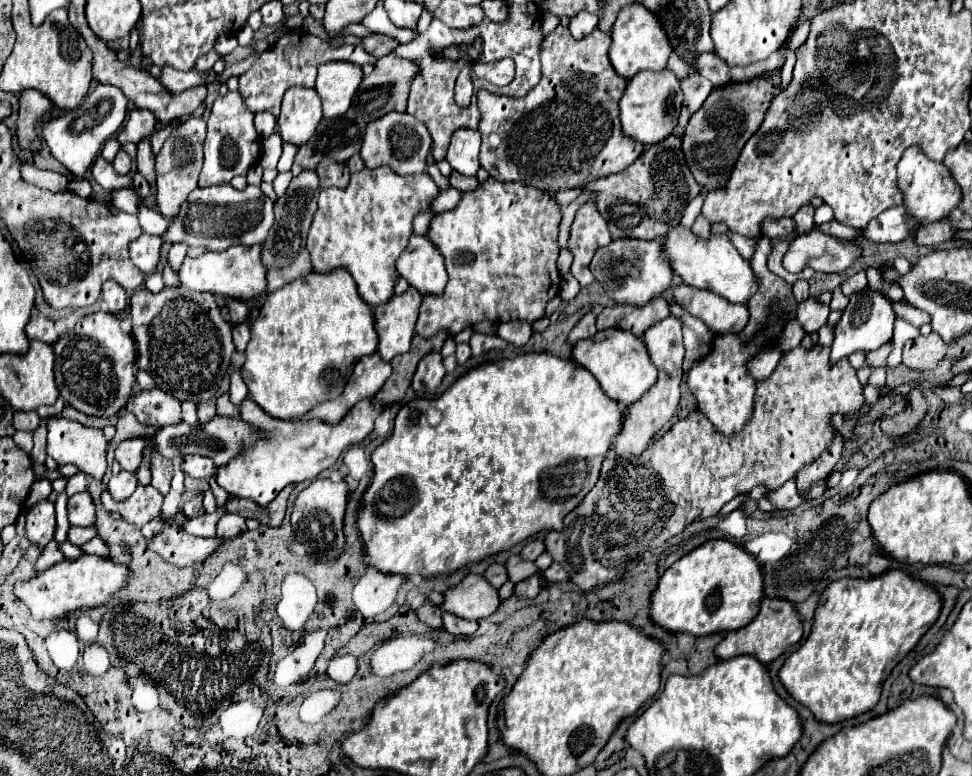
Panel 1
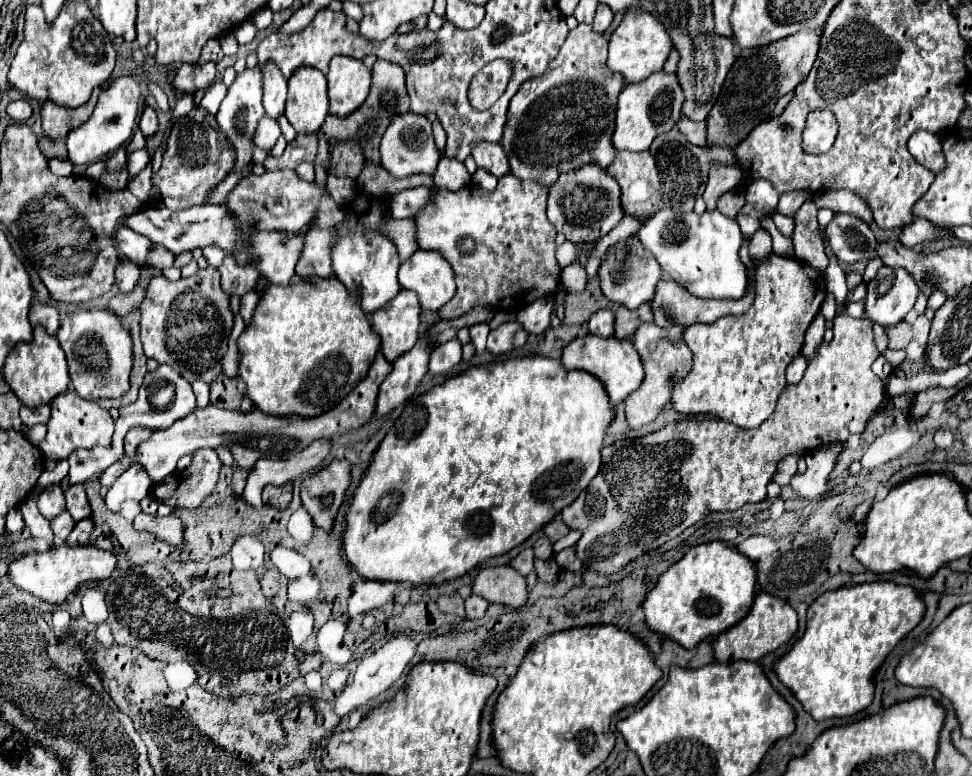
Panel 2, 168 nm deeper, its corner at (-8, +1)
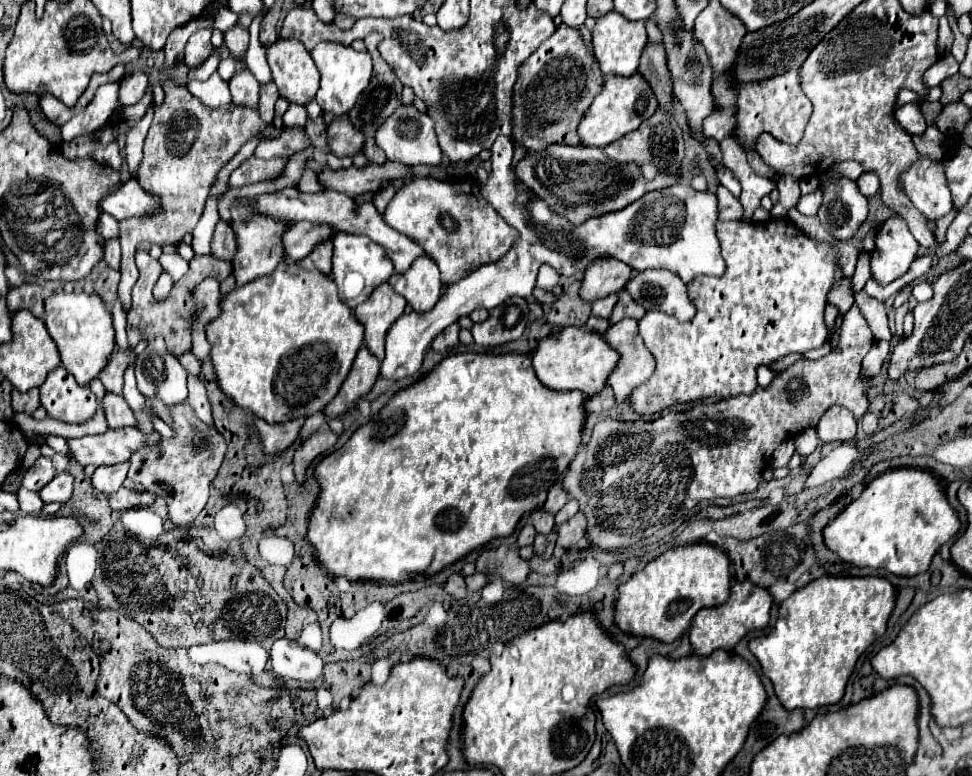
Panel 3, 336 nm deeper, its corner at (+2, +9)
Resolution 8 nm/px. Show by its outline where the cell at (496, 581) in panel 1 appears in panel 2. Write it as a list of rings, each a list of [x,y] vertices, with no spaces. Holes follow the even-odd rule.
[[[526,548],[526,550],[522,550],[516,558],[512,558],[512,560],[510,560],[510,566],[512,566],[516,572],[520,572],[522,576],[528,576],[528,574],[532,572],[532,568],[534,568],[532,548]]]

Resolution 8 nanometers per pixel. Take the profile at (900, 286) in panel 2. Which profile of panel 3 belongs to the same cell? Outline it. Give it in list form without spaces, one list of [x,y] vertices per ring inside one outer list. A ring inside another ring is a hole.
[[[892,214],[876,232],[876,250],[870,254],[872,276],[880,284],[900,278],[916,260],[918,248],[920,246],[910,234],[904,218],[900,214]]]

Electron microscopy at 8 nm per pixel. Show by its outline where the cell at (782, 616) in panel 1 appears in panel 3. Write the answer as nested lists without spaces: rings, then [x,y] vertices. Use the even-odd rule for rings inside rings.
[[[734,582],[730,586],[730,598],[722,606],[712,606],[708,610],[700,610],[696,618],[690,624],[690,644],[694,654],[708,656],[714,650],[732,650],[744,634],[750,630],[762,630],[770,620],[770,608],[772,608],[772,596],[766,588],[760,588],[752,582]]]

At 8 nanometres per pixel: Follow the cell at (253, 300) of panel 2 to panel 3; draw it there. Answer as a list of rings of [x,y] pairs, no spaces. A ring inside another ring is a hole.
[[[236,198],[232,206],[232,220],[230,226],[236,234],[236,254],[232,258],[234,266],[234,278],[236,286],[244,286],[260,276],[268,276],[276,270],[276,266],[284,260],[284,250],[282,250],[282,234],[288,230],[288,222],[266,218],[266,214],[240,214],[242,202],[252,202],[254,198]]]

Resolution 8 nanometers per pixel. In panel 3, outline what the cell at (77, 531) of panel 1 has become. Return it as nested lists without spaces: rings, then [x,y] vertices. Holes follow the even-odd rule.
[[[20,486],[20,488],[16,490],[16,498],[18,498],[18,504],[20,504],[22,514],[40,514],[44,502],[40,500],[38,494],[34,494],[34,492],[26,490],[24,486]]]

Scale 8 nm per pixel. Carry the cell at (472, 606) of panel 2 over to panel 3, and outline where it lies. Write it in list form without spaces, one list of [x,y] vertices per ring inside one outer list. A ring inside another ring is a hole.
[[[474,572],[472,576],[466,576],[466,584],[468,584],[468,590],[470,590],[470,592],[480,590],[486,582],[488,582],[488,576],[482,574],[482,572]]]

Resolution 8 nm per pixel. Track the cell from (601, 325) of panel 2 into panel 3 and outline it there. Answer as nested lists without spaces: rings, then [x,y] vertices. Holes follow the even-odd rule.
[[[610,294],[610,298],[602,298],[602,300],[592,302],[592,314],[600,316],[600,318],[610,318],[616,300],[618,300],[618,294]]]

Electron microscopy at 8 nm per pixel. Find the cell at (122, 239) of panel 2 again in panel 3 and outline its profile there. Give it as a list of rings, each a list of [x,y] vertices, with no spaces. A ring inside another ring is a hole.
[[[100,214],[98,216],[98,226],[96,226],[96,230],[98,230],[98,236],[102,238],[102,240],[108,240],[108,238],[114,238],[114,236],[118,236],[118,222],[110,216],[110,214]]]

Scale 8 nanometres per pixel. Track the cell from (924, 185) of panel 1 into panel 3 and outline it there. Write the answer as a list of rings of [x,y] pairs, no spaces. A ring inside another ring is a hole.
[[[904,104],[896,110],[896,120],[910,132],[910,134],[922,134],[926,130],[926,120],[920,112],[918,104]]]

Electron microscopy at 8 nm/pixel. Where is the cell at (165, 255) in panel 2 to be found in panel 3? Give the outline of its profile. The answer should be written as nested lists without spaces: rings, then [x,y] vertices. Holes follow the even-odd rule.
[[[166,80],[164,82],[164,92],[166,98],[160,106],[154,106],[154,120],[152,126],[146,134],[144,140],[144,158],[142,158],[142,166],[138,172],[138,182],[140,186],[148,192],[158,196],[160,206],[152,215],[141,217],[126,218],[120,222],[120,244],[122,244],[122,264],[120,264],[120,272],[122,272],[122,280],[118,284],[118,296],[124,304],[124,310],[128,312],[130,308],[130,292],[132,286],[136,284],[136,268],[134,268],[134,252],[140,246],[140,242],[144,244],[174,244],[178,240],[184,238],[186,232],[192,232],[194,226],[198,224],[210,186],[216,180],[218,170],[252,138],[258,140],[266,140],[266,138],[278,138],[278,134],[282,134],[282,128],[276,128],[274,124],[264,124],[264,120],[260,118],[260,112],[254,108],[242,108],[236,102],[230,102],[228,106],[220,106],[220,108],[208,108],[204,106],[196,96],[192,96],[188,92],[188,88],[184,84],[176,84],[174,80]]]

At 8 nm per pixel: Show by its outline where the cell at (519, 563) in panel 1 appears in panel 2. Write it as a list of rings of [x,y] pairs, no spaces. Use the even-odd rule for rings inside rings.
[[[540,536],[536,540],[536,544],[532,546],[532,550],[534,550],[536,558],[540,558],[540,560],[546,560],[546,558],[552,556],[552,544],[550,544],[550,540],[546,536]]]

